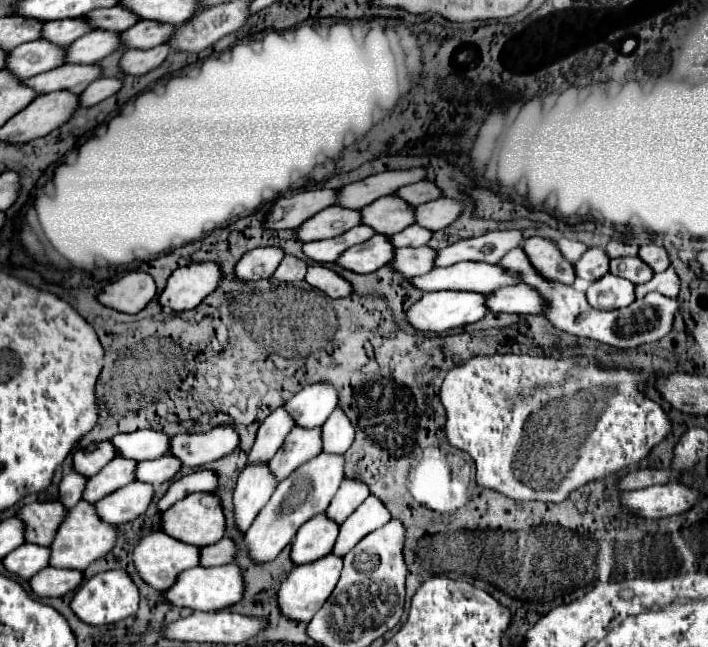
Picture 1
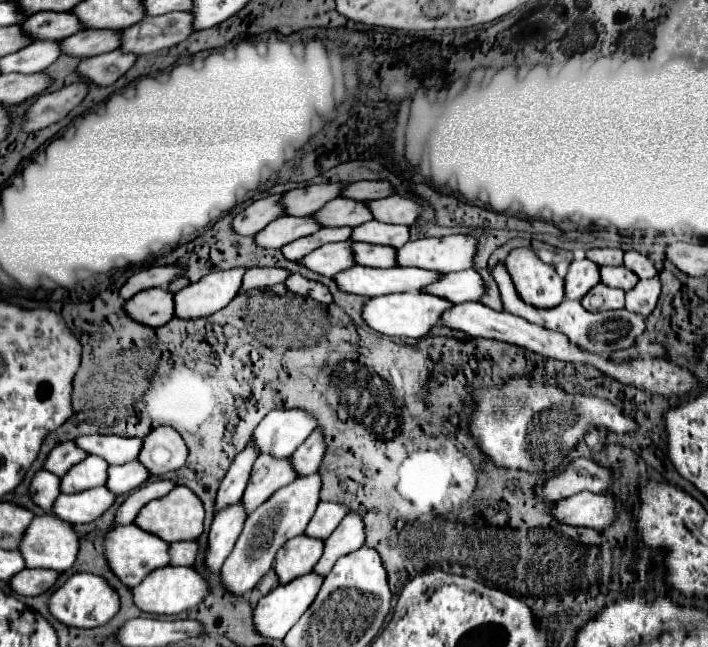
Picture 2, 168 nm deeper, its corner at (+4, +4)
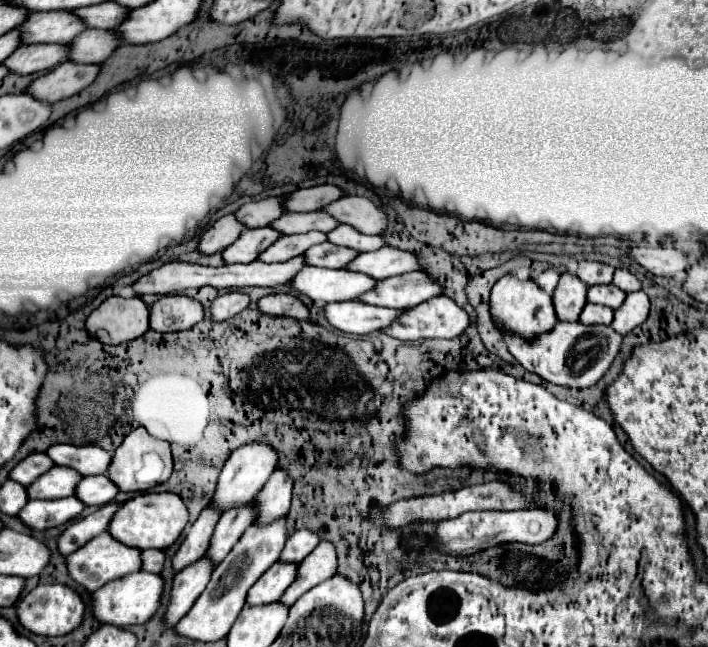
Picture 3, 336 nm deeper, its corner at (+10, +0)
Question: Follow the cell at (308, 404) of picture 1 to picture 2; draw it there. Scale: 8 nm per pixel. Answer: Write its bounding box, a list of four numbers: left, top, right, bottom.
[253,409,315,459]

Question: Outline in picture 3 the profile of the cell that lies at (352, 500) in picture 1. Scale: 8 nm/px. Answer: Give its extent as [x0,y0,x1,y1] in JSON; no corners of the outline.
[281,529,319,561]

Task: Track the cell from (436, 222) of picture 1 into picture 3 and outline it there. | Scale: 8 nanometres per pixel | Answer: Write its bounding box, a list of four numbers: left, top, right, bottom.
[323,197,389,235]

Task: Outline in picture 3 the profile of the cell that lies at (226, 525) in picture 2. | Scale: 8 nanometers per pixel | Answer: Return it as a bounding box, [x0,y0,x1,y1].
[165,557,215,625]

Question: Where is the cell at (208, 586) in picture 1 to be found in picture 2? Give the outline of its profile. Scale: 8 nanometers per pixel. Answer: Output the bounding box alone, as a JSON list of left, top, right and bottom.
[131,567,207,615]

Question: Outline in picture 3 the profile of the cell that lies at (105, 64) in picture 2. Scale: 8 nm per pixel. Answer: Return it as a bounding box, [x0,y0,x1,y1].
[27,63,101,103]

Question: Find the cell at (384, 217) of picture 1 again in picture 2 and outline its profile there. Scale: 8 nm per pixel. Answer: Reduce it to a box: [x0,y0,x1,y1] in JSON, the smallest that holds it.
[311,197,371,227]

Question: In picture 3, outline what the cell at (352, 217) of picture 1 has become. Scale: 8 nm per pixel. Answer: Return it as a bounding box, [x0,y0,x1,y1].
[223,227,283,263]

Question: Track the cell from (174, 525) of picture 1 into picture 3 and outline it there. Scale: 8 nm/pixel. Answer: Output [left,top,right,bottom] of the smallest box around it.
[109,493,189,549]

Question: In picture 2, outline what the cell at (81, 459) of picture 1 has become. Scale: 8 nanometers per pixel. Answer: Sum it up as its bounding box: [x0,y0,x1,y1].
[43,441,87,477]

